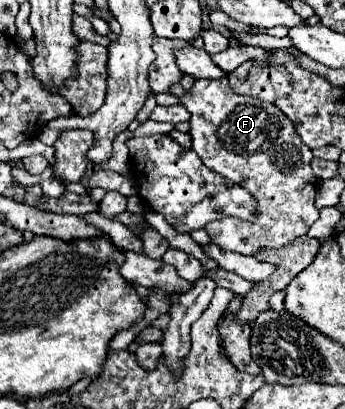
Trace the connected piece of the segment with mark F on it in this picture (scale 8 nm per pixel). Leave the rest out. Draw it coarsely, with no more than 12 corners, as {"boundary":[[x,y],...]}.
{"boundary":[[196,79],[202,163],[258,199],[206,227],[252,255],[318,219],[314,155],[272,103]]}

